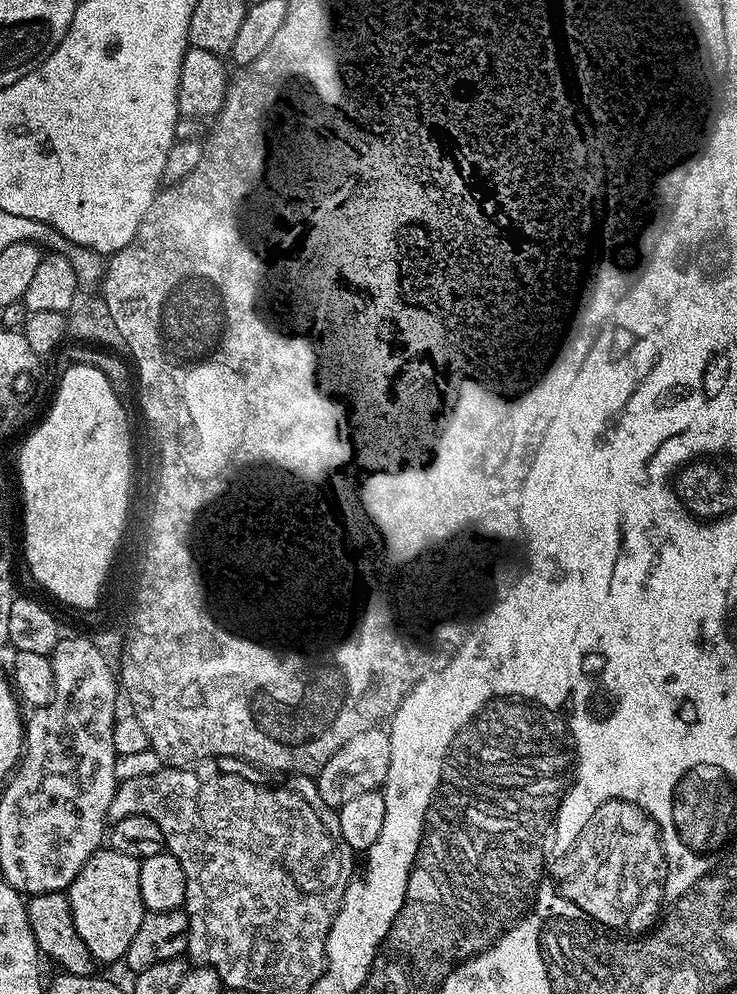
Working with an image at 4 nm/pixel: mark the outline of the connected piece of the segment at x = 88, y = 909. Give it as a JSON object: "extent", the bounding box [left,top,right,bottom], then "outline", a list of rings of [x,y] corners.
{"extent":[66,846,146,964],"outline":[[[104,846],[89,858],[66,889],[72,921],[82,942],[86,942],[86,950],[90,950],[93,961],[100,963],[101,960],[104,964],[112,964],[115,960],[120,962],[126,950],[130,950],[130,942],[134,934],[138,934],[138,926],[142,926],[142,918],[146,915],[142,886],[138,886],[139,873],[140,861],[130,854]]]}

